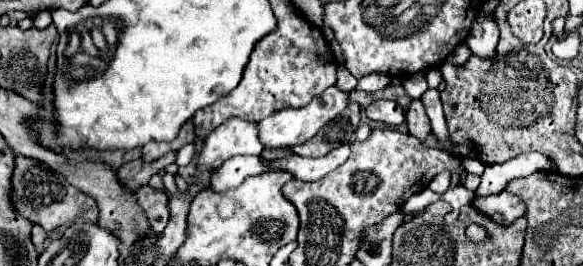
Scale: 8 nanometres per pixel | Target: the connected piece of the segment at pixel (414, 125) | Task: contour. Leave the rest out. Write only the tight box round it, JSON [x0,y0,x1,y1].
[404,100,430,142]

